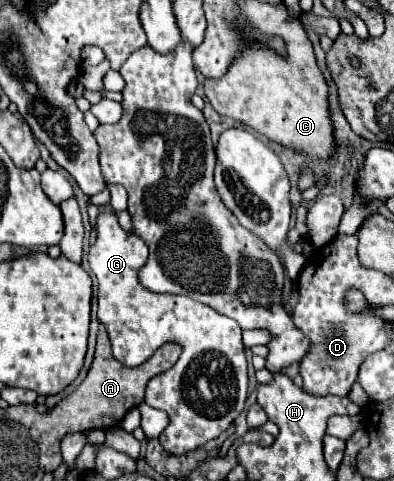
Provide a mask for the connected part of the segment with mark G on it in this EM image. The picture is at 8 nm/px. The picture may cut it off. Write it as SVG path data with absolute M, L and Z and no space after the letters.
M113 213L99 215L97 219L97 241L89 251L89 265L99 283L99 321L107 327L113 355L123 365L141 365L152 356L163 343L181 345L181 355L169 371L155 375L149 381L145 391L145 403L157 409L163 409L169 415L169 425L161 433L159 443L169 455L187 455L189 451L205 445L207 441L219 437L243 411L243 403L247 399L247 359L243 353L241 327L237 321L217 313L215 309L193 301L185 295L171 293L153 293L139 283L139 269L147 263L147 245L133 233L127 233L119 227L117 217Z

